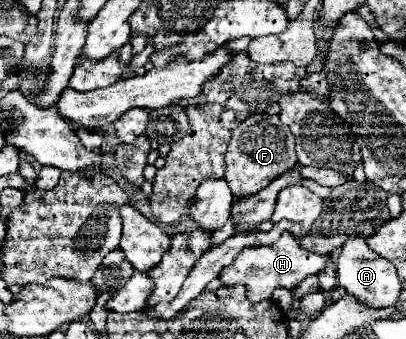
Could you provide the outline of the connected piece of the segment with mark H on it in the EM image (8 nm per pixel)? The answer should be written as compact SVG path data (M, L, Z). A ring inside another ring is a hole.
M284 232L278 242L270 246L256 246L256 248L246 248L230 266L226 266L220 274L224 286L232 284L242 284L248 290L248 300L250 302L260 302L264 298L270 298L276 286L286 286L294 288L298 282L306 280L308 276L318 274L324 270L324 266L332 260L330 254L316 254L300 244L296 244L294 236L290 232Z

